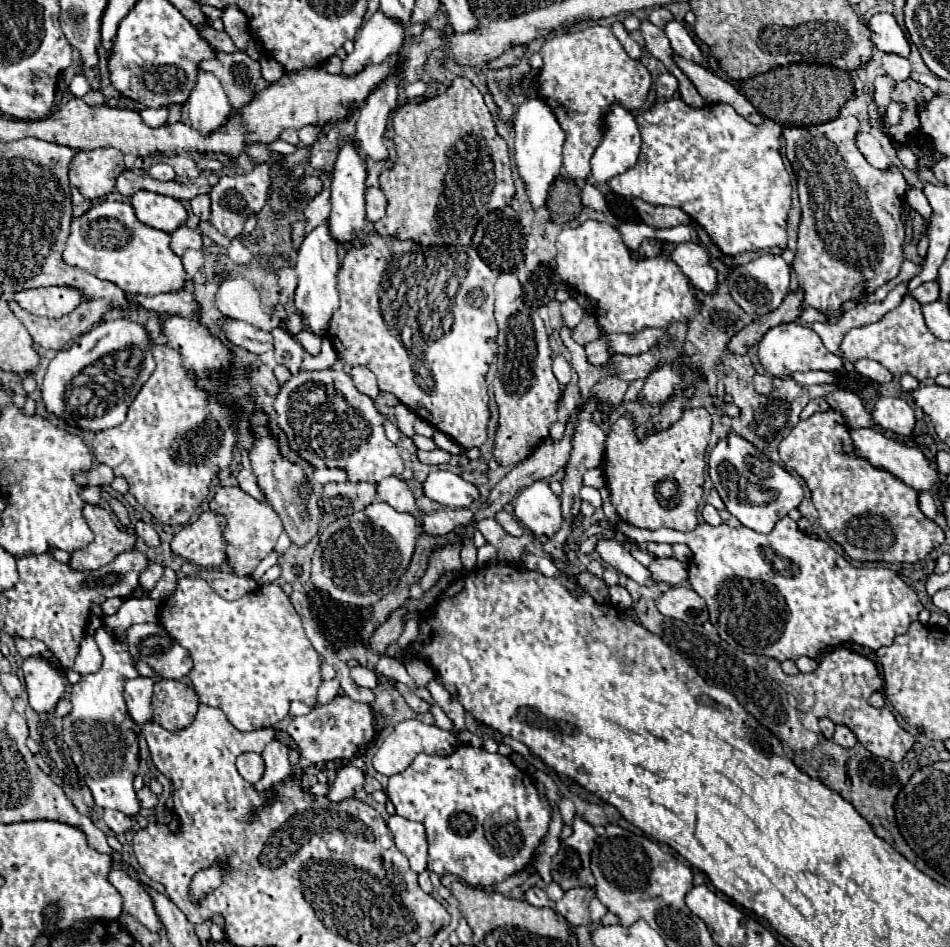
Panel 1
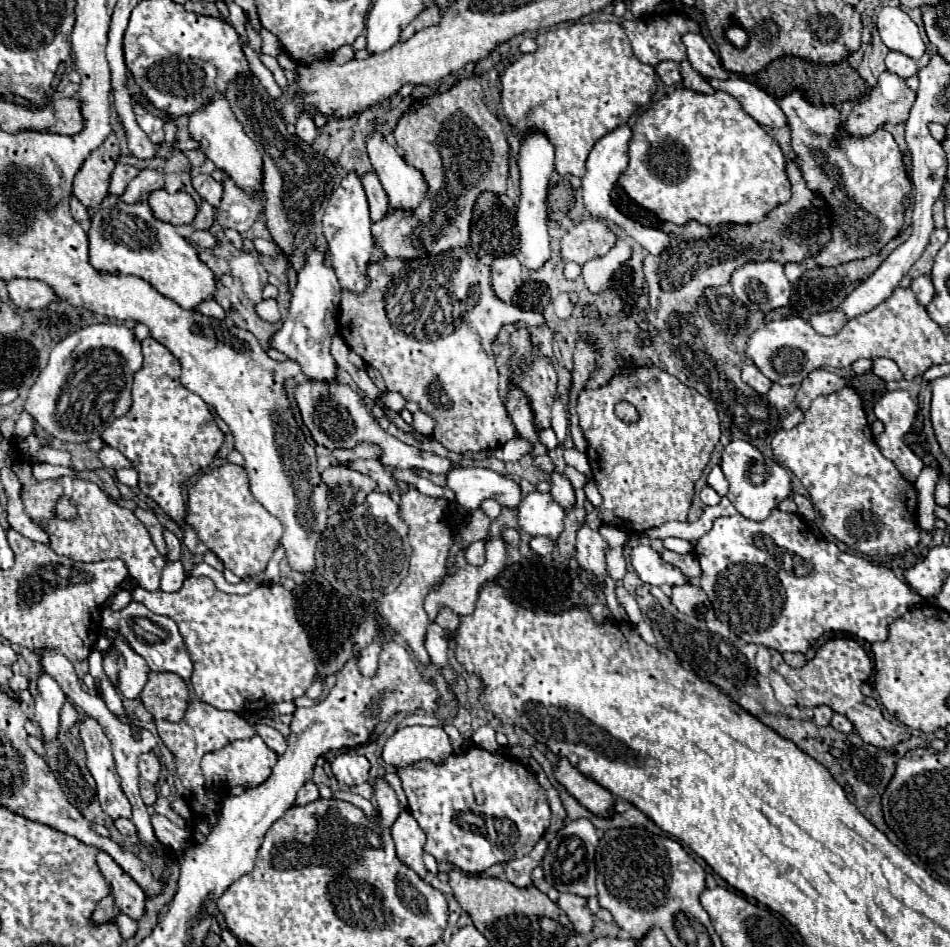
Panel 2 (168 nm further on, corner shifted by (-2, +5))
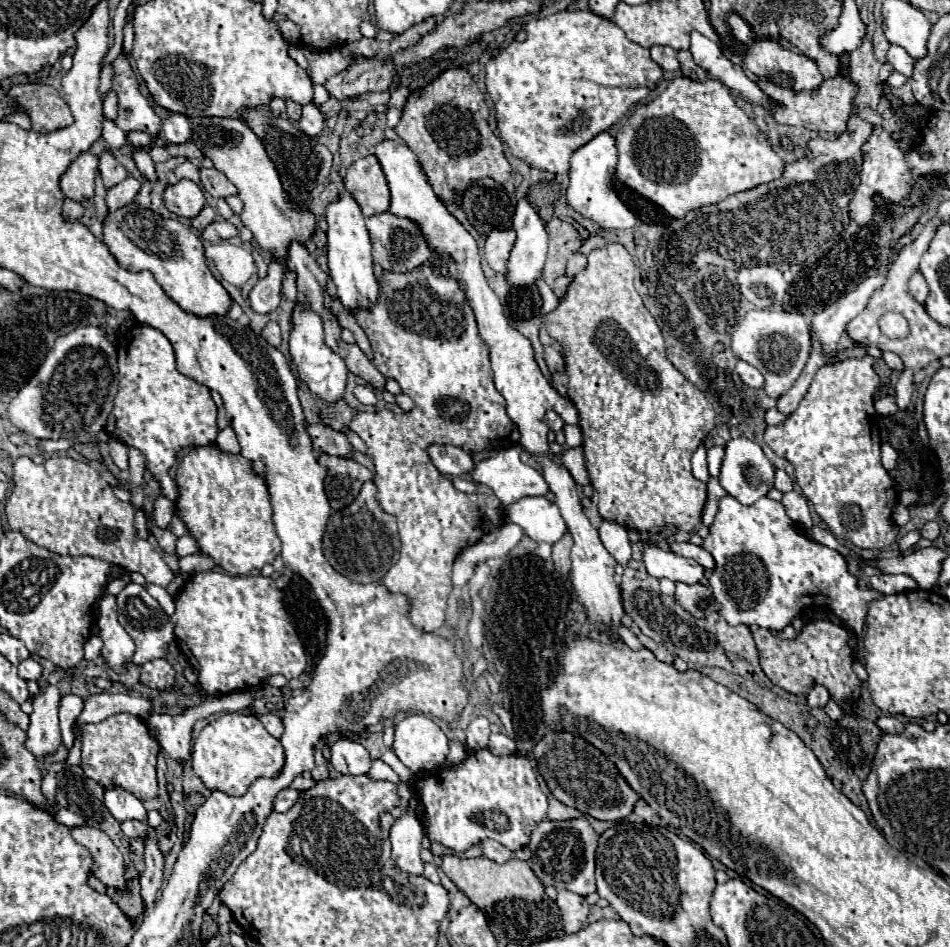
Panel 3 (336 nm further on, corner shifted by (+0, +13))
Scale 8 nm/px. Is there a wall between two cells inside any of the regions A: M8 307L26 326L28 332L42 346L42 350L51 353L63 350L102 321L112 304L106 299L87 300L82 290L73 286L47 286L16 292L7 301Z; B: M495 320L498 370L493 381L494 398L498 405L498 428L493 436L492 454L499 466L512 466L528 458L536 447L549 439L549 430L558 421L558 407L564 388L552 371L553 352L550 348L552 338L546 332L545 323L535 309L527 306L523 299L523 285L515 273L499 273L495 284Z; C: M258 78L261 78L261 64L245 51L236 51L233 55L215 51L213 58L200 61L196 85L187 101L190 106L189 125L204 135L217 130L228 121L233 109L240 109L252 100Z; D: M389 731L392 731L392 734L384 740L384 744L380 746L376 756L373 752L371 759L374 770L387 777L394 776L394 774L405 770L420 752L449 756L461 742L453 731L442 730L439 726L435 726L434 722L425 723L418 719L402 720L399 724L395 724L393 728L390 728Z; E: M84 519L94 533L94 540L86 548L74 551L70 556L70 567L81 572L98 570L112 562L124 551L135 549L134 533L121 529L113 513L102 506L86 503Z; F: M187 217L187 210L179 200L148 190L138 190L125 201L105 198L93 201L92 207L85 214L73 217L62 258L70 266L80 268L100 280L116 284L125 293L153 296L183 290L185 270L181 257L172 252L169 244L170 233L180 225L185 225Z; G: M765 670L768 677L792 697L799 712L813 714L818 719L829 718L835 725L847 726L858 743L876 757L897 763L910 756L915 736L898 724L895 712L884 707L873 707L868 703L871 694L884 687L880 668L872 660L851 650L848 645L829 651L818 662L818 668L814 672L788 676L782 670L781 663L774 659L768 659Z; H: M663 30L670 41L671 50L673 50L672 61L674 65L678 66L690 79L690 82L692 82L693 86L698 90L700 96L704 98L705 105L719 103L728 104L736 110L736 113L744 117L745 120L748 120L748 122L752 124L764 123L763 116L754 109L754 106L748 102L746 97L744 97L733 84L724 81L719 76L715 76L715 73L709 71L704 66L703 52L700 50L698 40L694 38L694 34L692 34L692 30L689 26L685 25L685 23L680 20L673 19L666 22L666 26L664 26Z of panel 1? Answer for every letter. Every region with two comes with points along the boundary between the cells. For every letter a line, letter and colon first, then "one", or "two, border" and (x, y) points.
A: two, border (11, 298), (27, 311), (46, 317), (64, 315), (73, 310), (82, 301), (87, 300)
B: one
C: two, border (199, 70), (211, 71), (215, 75), (232, 109)
D: one
E: one
F: two, border (128, 199), (128, 203), (139, 221), (169, 233)
G: one
H: two, border (673, 53), (675, 52), (685, 59), (703, 65)

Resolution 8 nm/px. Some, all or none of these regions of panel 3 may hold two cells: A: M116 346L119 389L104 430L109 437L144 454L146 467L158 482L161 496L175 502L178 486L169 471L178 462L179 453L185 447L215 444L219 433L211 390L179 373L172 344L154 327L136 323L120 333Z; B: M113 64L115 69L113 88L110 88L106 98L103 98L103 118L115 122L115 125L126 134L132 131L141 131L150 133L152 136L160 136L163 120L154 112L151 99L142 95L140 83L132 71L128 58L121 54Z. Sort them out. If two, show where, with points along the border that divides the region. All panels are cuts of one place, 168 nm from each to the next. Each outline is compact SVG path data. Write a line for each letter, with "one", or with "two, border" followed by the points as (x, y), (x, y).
A: one
B: two, border (113, 87), (117, 100), (115, 121)

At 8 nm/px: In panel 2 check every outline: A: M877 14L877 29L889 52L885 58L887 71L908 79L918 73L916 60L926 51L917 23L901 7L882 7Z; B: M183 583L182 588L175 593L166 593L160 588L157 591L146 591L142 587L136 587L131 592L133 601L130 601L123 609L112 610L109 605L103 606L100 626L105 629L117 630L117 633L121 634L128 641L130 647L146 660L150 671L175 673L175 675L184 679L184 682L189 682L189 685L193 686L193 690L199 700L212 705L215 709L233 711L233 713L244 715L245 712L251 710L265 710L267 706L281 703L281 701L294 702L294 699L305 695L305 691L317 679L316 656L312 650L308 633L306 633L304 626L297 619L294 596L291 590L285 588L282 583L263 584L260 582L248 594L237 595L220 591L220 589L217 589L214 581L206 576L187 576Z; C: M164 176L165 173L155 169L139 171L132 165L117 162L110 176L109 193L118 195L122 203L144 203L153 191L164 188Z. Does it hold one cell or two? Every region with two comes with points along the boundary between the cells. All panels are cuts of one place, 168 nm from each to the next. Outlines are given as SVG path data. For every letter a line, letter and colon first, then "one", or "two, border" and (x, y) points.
A: two, border (889, 51), (896, 50), (915, 60)
B: two, border (133, 601), (138, 600), (153, 612), (166, 614), (173, 620), (191, 659), (189, 681)
C: two, border (140, 171), (128, 184), (119, 196)

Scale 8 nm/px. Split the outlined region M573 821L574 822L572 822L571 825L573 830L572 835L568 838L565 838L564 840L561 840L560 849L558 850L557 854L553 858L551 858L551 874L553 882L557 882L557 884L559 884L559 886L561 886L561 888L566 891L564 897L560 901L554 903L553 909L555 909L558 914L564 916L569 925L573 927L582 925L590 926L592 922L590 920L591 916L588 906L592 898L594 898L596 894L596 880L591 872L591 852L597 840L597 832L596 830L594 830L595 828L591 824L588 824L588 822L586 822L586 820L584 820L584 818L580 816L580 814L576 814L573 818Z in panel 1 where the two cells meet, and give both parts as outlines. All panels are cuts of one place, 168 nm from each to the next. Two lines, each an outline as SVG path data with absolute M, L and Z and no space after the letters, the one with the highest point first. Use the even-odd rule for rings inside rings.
M576 814L572 835L560 842L560 849L552 859L552 878L563 890L579 886L595 887L591 872L591 852L597 840L595 828Z
M579 886L566 891L564 897L555 902L553 909L564 916L571 926L591 925L589 903L595 897L595 887Z

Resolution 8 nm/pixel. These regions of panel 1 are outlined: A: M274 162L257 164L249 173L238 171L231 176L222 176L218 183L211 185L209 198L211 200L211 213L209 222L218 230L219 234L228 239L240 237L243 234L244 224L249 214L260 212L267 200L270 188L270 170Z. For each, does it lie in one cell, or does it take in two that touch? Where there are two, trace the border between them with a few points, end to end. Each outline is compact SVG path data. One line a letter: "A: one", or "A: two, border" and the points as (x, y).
A: one

